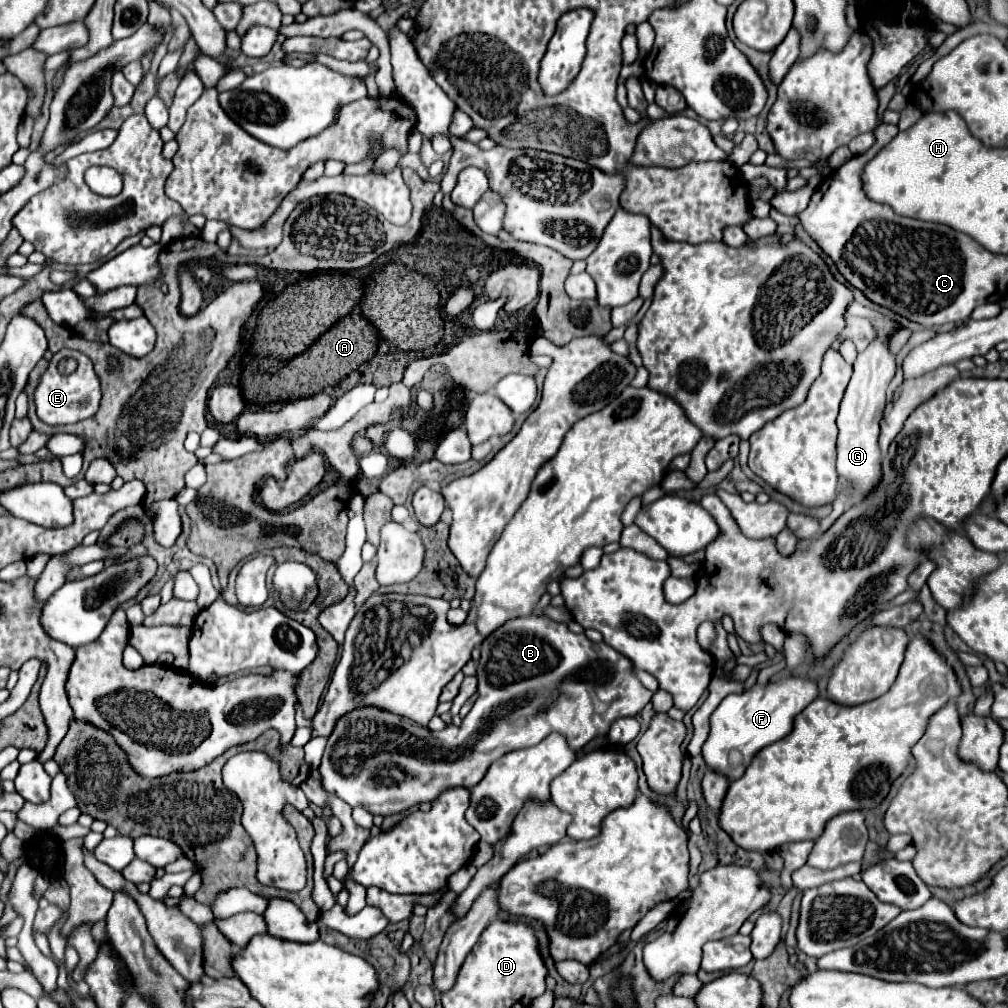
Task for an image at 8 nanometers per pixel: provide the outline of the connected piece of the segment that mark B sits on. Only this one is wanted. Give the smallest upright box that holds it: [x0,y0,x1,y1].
[319,615,651,815]

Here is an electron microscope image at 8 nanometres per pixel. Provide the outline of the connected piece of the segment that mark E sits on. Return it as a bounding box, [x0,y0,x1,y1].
[35,349,101,425]

